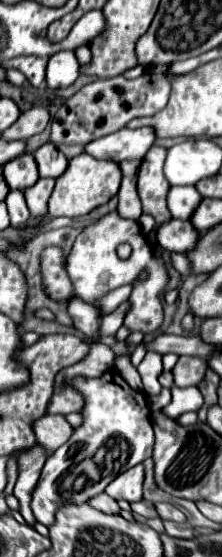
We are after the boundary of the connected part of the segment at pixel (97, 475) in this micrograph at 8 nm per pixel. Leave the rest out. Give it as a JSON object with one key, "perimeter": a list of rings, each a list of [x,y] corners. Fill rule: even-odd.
{"perimeter":[[[108,369],[104,375],[100,377],[74,377],[72,379],[72,387],[76,393],[82,395],[84,405],[82,405],[82,425],[74,429],[72,437],[68,439],[68,443],[64,443],[58,451],[54,451],[54,455],[50,455],[46,459],[46,465],[42,469],[40,481],[32,493],[32,513],[36,517],[38,523],[50,527],[54,523],[54,513],[58,507],[66,505],[66,503],[84,503],[86,499],[102,493],[108,483],[112,483],[112,479],[116,479],[116,475],[136,467],[138,463],[142,463],[144,459],[144,423],[148,423],[148,407],[144,405],[144,393],[132,389],[116,369]]]}

